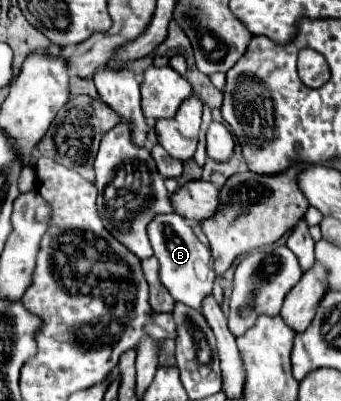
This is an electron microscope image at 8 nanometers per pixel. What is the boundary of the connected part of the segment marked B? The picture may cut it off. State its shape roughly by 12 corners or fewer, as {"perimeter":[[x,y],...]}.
{"perimeter":[[154,215],[148,237],[160,281],[200,309],[216,273],[190,221]]}

